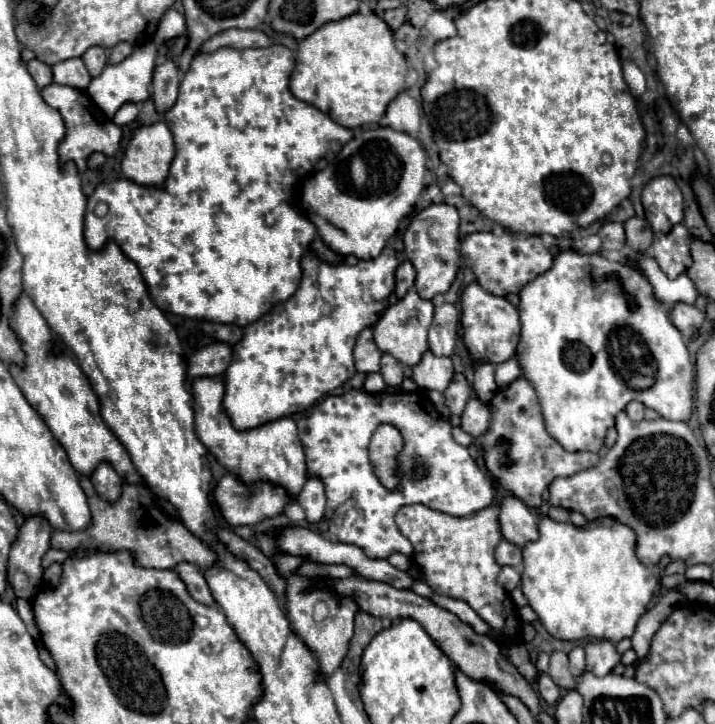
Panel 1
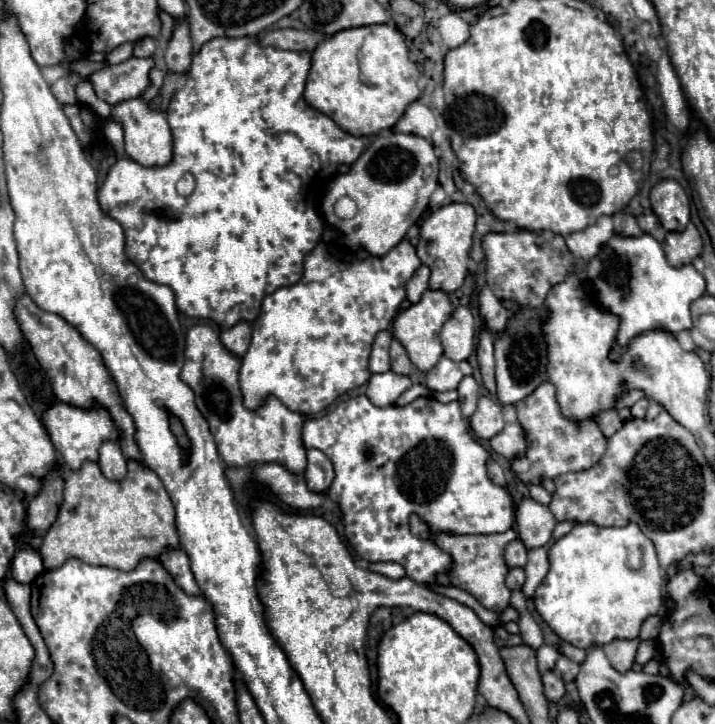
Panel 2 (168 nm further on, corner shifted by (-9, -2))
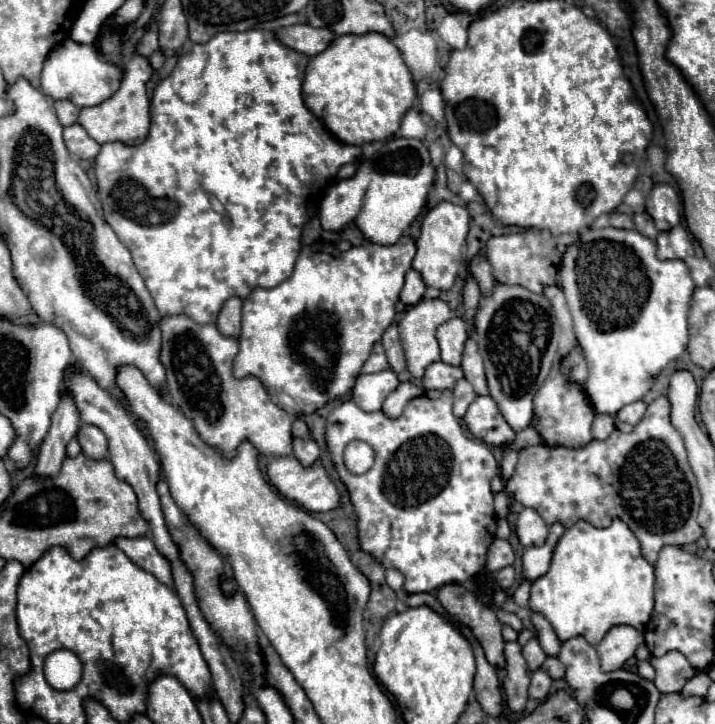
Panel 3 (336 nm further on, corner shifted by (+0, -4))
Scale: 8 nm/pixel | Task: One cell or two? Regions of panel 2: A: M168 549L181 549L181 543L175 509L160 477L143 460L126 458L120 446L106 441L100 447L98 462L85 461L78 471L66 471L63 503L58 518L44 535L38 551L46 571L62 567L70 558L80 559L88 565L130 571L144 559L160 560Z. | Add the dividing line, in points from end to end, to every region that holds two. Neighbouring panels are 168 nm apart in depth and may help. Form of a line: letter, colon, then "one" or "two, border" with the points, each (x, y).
A: two, border (127, 458), (126, 473), (121, 480), (107, 477), (99, 469), (97, 462)

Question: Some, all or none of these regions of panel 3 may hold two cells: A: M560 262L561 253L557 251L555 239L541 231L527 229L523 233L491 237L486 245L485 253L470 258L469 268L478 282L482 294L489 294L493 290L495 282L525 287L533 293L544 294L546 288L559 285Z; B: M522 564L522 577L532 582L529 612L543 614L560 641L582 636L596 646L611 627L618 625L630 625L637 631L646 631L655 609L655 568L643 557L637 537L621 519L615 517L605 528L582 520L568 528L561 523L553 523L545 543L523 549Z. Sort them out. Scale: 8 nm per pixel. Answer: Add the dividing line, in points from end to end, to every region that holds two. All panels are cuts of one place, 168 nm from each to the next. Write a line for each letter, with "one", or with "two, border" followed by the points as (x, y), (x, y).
A: two, border (484, 253), (485, 258), (490, 264), (495, 281)
B: two, border (566, 528), (556, 542), (548, 569), (532, 582)

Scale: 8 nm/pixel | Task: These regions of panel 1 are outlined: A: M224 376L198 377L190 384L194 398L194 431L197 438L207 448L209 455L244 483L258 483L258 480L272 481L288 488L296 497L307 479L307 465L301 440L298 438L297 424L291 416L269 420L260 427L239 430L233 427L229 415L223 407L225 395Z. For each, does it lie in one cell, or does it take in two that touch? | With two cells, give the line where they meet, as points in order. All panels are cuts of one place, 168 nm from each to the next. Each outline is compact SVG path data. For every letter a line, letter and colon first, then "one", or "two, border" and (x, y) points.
A: one

